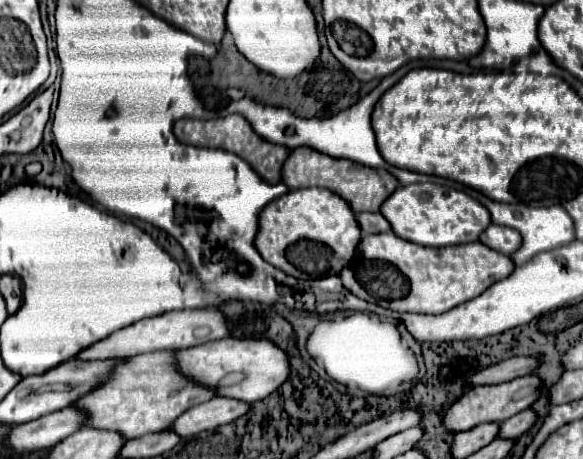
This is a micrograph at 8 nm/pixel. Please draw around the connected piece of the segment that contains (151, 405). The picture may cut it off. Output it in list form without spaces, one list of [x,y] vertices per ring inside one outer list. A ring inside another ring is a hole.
[[[156,350],[134,356],[120,364],[114,370],[110,382],[76,402],[76,406],[82,406],[82,410],[88,414],[86,426],[118,430],[128,440],[132,440],[148,432],[166,430],[188,408],[214,398],[214,388],[208,388],[180,372],[176,364],[176,352],[178,350]]]

